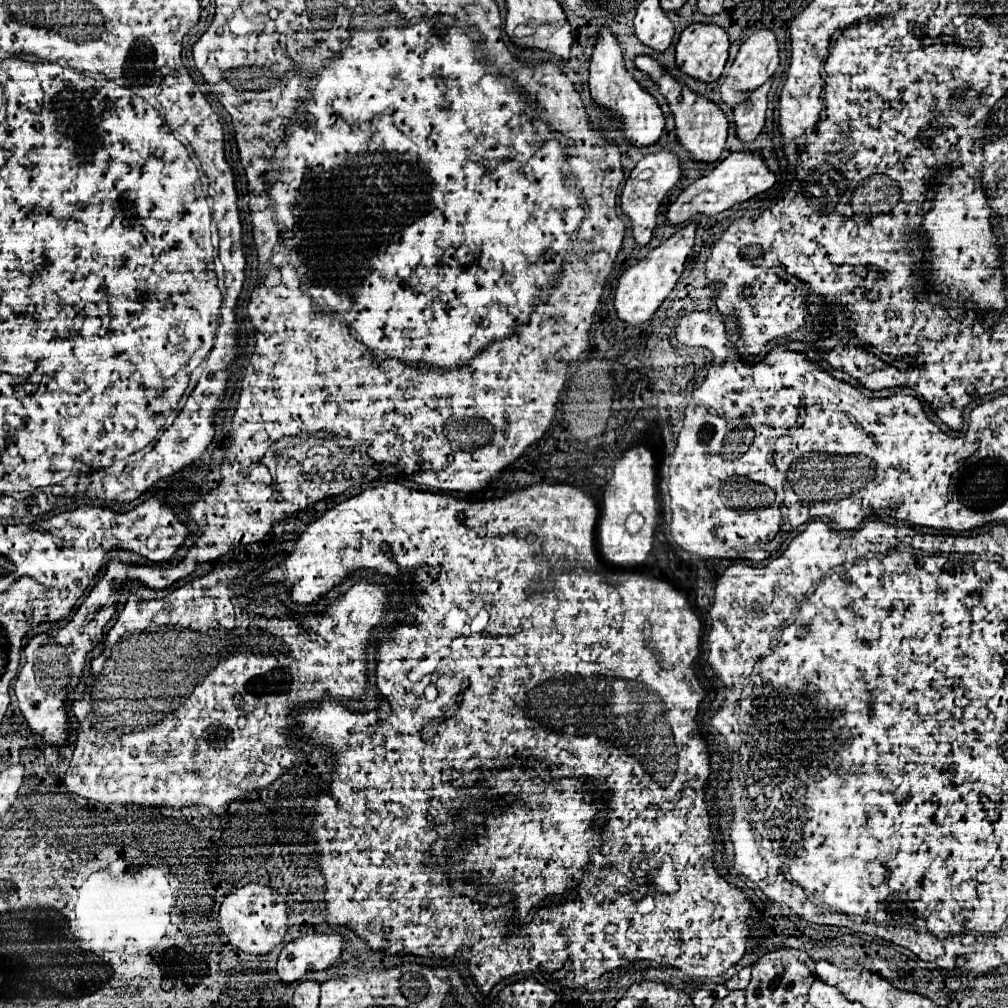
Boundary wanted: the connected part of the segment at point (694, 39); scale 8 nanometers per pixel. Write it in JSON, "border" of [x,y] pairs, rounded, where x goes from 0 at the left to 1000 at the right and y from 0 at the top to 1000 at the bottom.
{"border":[[[687,24],[675,34],[671,65],[694,81],[708,81],[718,69],[722,48],[724,42],[718,28],[710,24]]]}

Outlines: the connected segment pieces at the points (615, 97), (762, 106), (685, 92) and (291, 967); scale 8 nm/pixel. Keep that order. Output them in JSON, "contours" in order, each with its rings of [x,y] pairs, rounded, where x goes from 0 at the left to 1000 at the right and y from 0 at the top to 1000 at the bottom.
{"contours":[[[[597,28],[593,34],[593,44],[589,46],[589,56],[585,62],[585,93],[591,105],[601,107],[609,113],[609,117],[615,121],[615,129],[619,131],[619,137],[627,145],[645,145],[651,143],[657,129],[659,129],[659,113],[647,93],[635,87],[635,83],[621,71],[615,44],[605,34],[603,28]]],[[[764,79],[744,93],[744,99],[732,103],[728,109],[728,131],[736,141],[748,141],[758,127],[760,119],[760,93],[764,89]]],[[[633,56],[633,58],[629,58],[629,65],[653,83],[655,93],[661,97],[661,101],[663,101],[663,105],[665,105],[665,109],[669,113],[669,119],[671,119],[671,137],[685,151],[685,159],[687,161],[710,161],[714,157],[716,149],[718,149],[720,135],[722,135],[722,119],[716,113],[716,109],[712,107],[712,103],[704,101],[696,93],[688,93],[683,85],[671,81],[665,75],[665,71],[659,69],[645,56]]],[[[308,925],[304,929],[286,935],[280,940],[274,956],[278,974],[286,978],[298,974],[304,964],[327,960],[335,952],[339,938],[341,933],[337,927],[317,927],[317,925]]]]}

